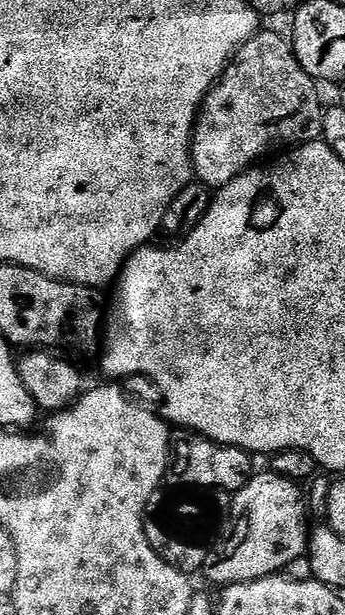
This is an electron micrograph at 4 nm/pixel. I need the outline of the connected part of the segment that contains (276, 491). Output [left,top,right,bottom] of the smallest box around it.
[202,470,309,586]

